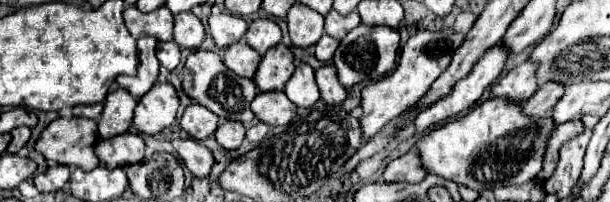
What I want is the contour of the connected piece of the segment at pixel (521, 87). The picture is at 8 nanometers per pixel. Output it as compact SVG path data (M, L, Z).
M523 62L521 66L509 70L491 86L491 96L507 96L511 104L521 104L523 100L531 98L537 90L535 80L535 64Z

